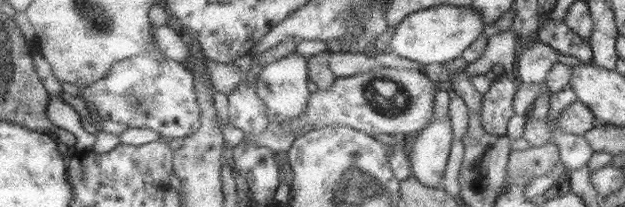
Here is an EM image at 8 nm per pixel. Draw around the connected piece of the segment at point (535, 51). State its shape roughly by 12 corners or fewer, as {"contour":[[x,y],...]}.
{"contour":[[537,39],[518,52],[514,70],[518,83],[543,84],[555,63],[581,62]]}

